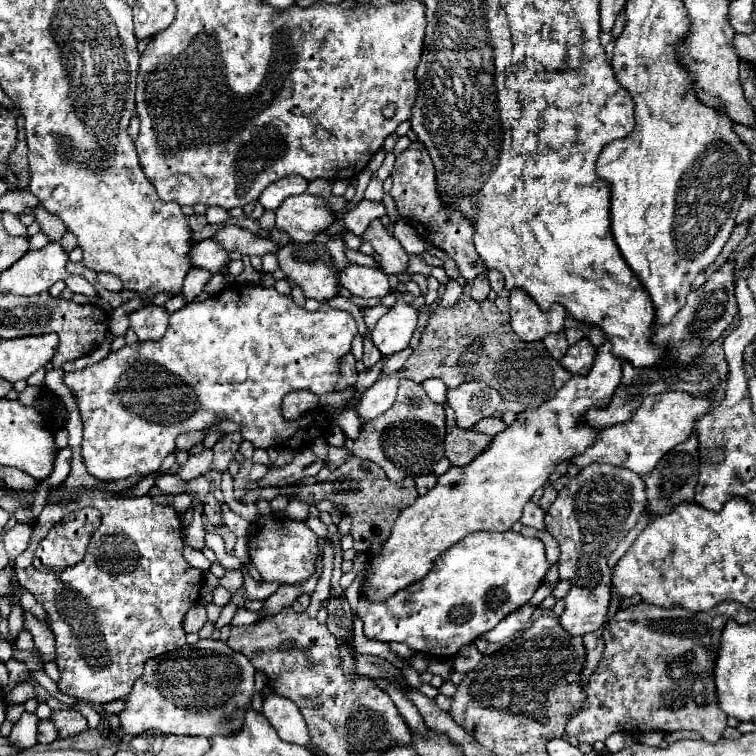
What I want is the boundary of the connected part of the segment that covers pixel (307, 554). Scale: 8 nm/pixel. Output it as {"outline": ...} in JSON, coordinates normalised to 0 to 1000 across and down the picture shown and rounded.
{"outline":[[[376,677],[344,680],[328,704],[328,733],[349,770],[368,767],[370,772],[394,772],[415,759],[421,738],[421,709],[405,690],[381,685]]]}

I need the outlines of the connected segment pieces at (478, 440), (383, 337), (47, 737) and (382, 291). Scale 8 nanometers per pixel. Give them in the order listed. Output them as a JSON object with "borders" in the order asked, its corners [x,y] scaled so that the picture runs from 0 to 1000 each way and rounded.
{"borders":[[[[595,558],[593,566],[598,566],[598,569],[593,569],[593,574],[590,574],[587,593],[590,593],[590,606],[595,608],[598,616],[622,614],[651,585],[651,577],[630,574],[624,569],[606,569],[601,558]]],[[[526,397],[489,437],[484,429],[476,431],[476,444],[489,444],[492,455],[505,471],[519,471],[534,463],[553,429],[553,413],[534,397]]],[[[56,952],[50,960],[50,981],[53,984],[69,984],[71,979],[77,979],[77,968],[74,968],[71,958],[66,952]]],[[[463,349],[458,357],[452,357],[450,376],[474,394],[508,394],[516,389],[513,365],[503,354]]]]}

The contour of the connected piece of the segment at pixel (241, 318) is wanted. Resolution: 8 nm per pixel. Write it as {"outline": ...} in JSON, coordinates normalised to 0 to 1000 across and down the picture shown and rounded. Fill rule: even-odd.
{"outline":[[[307,376],[307,378],[299,378],[283,394],[275,394],[275,397],[267,397],[267,399],[257,397],[257,399],[246,402],[241,410],[235,410],[225,418],[222,437],[212,450],[206,450],[206,452],[180,452],[175,458],[164,458],[156,466],[146,466],[130,481],[122,481],[122,484],[116,484],[111,489],[103,489],[103,492],[85,495],[85,508],[93,513],[93,519],[101,529],[101,537],[103,537],[106,553],[108,553],[108,563],[111,563],[111,577],[108,577],[111,616],[130,635],[159,635],[159,632],[169,632],[169,630],[177,630],[177,627],[196,630],[201,624],[209,624],[214,608],[233,595],[230,582],[233,582],[235,574],[251,571],[251,569],[270,569],[286,553],[302,553],[302,556],[310,556],[315,561],[323,561],[320,577],[323,577],[323,582],[331,582],[336,593],[349,593],[352,595],[352,593],[365,590],[365,587],[376,587],[376,590],[384,590],[384,593],[399,593],[399,590],[410,587],[410,582],[415,582],[415,577],[423,577],[426,569],[431,569],[434,553],[426,545],[415,542],[415,545],[407,545],[399,553],[384,558],[373,550],[373,540],[370,540],[373,526],[381,519],[389,519],[389,516],[410,516],[421,524],[426,524],[431,519],[439,519],[442,508],[447,505],[447,497],[450,497],[450,479],[458,468],[463,468],[463,455],[466,455],[466,447],[471,442],[474,442],[474,429],[471,429],[471,423],[463,413],[450,410],[450,407],[439,407],[437,402],[426,402],[418,413],[407,413],[407,410],[392,405],[384,392],[370,389],[365,381]]]}

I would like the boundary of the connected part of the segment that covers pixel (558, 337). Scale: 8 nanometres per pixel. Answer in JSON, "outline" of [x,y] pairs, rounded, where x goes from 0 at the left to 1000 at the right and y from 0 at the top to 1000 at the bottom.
{"outline":[[[746,439],[733,442],[733,444],[722,444],[722,450],[717,450],[717,452],[720,452],[720,458],[725,460],[725,466],[728,466],[735,476],[741,476],[741,474],[749,468],[749,463],[751,463],[751,452],[749,452],[749,447],[746,447]]]}

